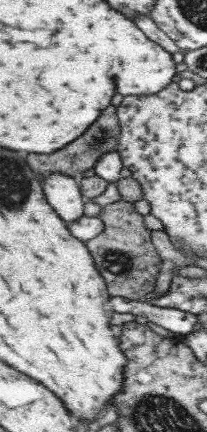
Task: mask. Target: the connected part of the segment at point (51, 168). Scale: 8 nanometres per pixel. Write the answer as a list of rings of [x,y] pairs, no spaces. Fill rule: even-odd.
[[[110,106],[88,130],[84,136],[80,136],[76,142],[68,144],[58,150],[58,152],[52,152],[52,154],[30,154],[28,156],[28,164],[32,164],[32,170],[38,172],[41,178],[46,178],[50,174],[56,174],[56,172],[62,172],[68,176],[75,177],[77,180],[84,178],[86,170],[92,170],[96,168],[96,164],[100,161],[100,158],[104,154],[110,154],[110,152],[118,151],[120,146],[120,138],[122,133],[122,125],[120,125],[120,119],[118,119],[117,107]]]

